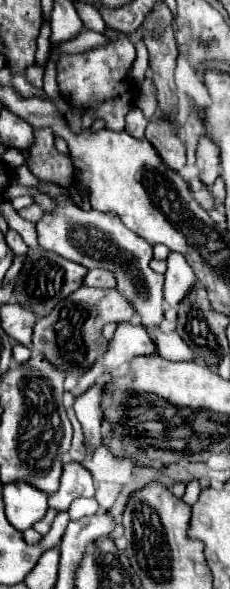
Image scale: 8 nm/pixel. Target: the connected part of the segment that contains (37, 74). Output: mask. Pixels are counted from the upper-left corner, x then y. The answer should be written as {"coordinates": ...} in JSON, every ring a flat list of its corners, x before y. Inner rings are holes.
{"coordinates":[[34,64,34,66,30,66,28,70,26,70,26,78,34,84,34,86,42,86,42,78,44,78,44,66,40,66,40,64]]}

